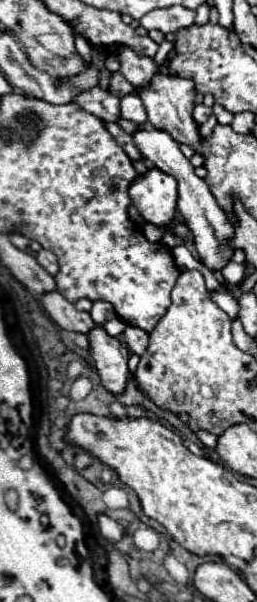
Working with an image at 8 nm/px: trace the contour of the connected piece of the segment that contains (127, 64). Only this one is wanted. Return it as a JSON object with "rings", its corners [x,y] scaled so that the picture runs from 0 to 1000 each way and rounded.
{"rings":[[[467,81],[459,85],[467,101],[467,121],[498,131],[498,138],[545,151],[545,145],[576,145],[591,138],[591,125],[607,121],[607,108],[591,98],[529,91],[514,81]]]}

